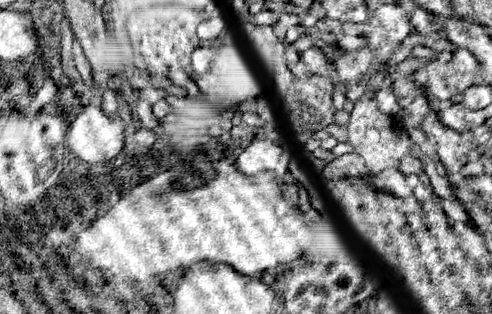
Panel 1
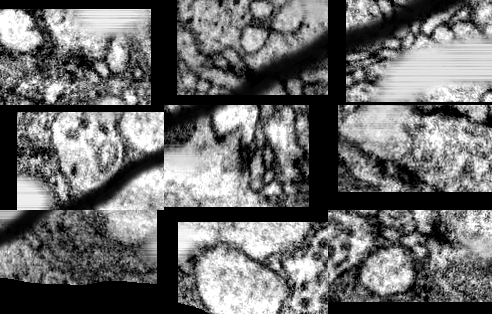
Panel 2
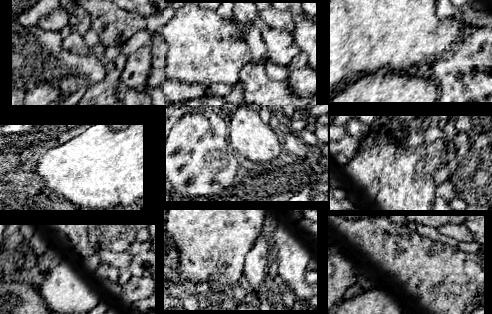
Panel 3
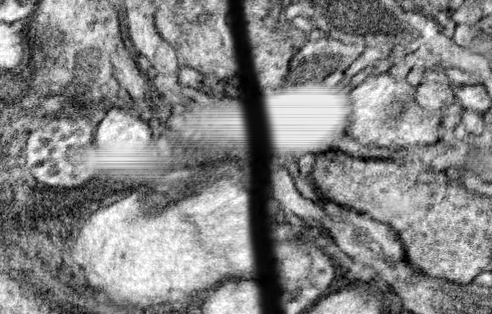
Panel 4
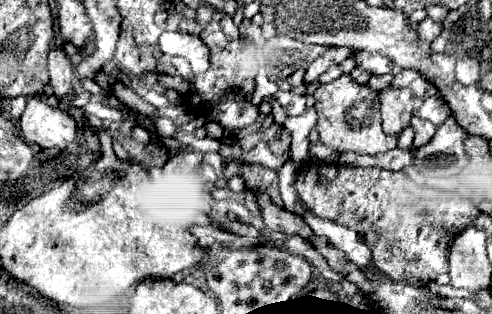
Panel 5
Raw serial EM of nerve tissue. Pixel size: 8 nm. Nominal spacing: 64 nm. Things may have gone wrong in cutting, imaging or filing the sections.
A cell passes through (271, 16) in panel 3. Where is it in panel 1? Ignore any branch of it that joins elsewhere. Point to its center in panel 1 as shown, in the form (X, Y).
(463, 121)

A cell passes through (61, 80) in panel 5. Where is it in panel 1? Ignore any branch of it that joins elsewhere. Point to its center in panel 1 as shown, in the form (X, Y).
(89, 28)

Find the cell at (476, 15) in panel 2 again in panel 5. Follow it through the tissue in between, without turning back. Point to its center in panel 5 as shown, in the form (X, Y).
(377, 64)

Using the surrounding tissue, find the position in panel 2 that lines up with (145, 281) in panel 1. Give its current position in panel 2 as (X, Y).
(141, 230)

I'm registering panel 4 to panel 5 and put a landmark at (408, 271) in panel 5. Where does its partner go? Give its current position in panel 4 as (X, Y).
(447, 269)

